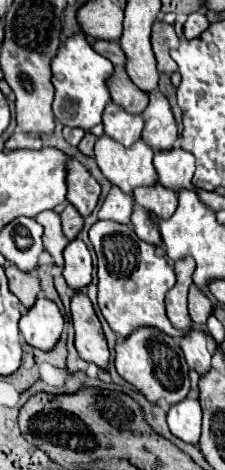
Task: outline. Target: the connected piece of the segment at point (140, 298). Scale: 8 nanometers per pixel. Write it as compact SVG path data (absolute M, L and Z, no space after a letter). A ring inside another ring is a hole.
M116 221L94 223L90 229L90 241L98 257L98 307L112 331L126 337L128 333L132 333L132 329L150 325L172 337L180 337L180 333L172 329L164 313L164 297L176 283L174 269L166 259L160 259L156 255L156 247L138 239L132 225ZM126 279L132 279L136 283L134 291L124 289Z

